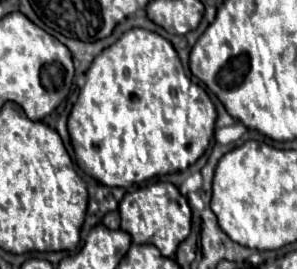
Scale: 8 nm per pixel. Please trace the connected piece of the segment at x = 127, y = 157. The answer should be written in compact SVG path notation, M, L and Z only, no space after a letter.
M147 29L125 31L111 47L103 49L85 73L85 85L69 115L69 133L77 165L107 187L131 187L147 179L185 171L209 147L215 129L215 105L201 85L185 77L173 45Z

